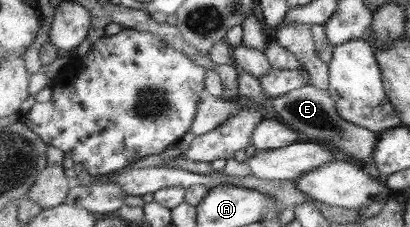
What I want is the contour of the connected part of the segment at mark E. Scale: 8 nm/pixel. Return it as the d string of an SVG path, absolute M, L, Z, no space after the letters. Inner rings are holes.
M312 84L304 85L282 96L274 97L270 104L277 112L278 119L300 133L304 139L318 144L332 144L340 152L350 154L350 158L356 158L362 168L373 171L374 152L376 152L379 134L342 119L337 104L326 89L318 89Z

